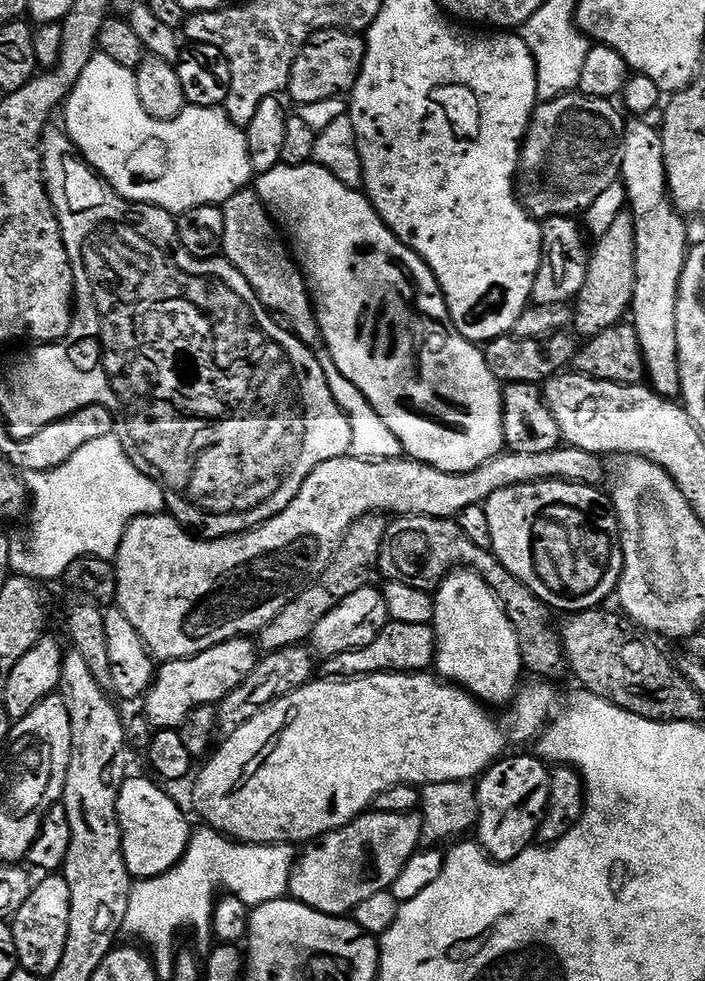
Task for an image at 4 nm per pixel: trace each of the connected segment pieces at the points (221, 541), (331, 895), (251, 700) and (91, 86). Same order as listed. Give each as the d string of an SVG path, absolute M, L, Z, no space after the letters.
M567 446L546 450L546 454L518 454L505 450L469 472L443 472L411 458L360 460L349 454L327 460L309 474L302 490L298 490L294 502L290 502L286 510L237 536L206 540L187 531L170 514L155 512L149 516L135 516L128 523L114 561L118 582L114 604L130 618L130 626L138 630L153 660L188 660L222 642L255 637L267 624L274 622L290 602L298 599L300 593L328 569L342 538L358 518L396 512L392 514L397 517L429 516L451 520L459 517L466 506L483 505L490 494L498 494L498 490L510 486L537 484L540 480L603 485L606 480L604 464L605 461L593 452Z
M369 810L337 832L328 832L309 843L303 849L305 852L299 853L288 887L291 899L327 916L347 917L366 898L391 889L403 867L421 847L422 834L423 822L416 812L382 814Z
M308 646L283 648L277 652L261 655L257 659L252 673L237 688L230 690L230 694L226 694L224 700L220 701L216 714L219 735L226 738L230 734L234 734L234 730L246 726L246 722L250 722L250 718L257 716L261 710L274 703L279 697L312 683L314 679L312 671L315 668L317 671L318 668L318 660L316 664L315 659L317 660L317 657L314 655L313 649Z
M99 54L92 57L92 61L88 63L86 70L82 70L82 78L78 78L78 82L73 86L72 93L69 94L66 103L63 105L63 112L64 121L62 121L62 127L69 141L74 145L75 151L107 180L108 184L123 200L133 200L136 204L156 204L162 210L179 214L186 210L194 210L198 206L206 206L207 204L222 206L234 194L245 191L253 183L254 173L250 166L250 154L246 146L246 131L243 128L234 126L234 122L230 122L230 118L223 107L199 109L200 132L196 132L194 125L188 124L187 115L184 114L175 116L173 120L155 120L150 118L150 114L146 114L146 110L142 110L142 102L138 99L135 71L126 66L118 66L118 62L114 62L114 58L106 58Z

